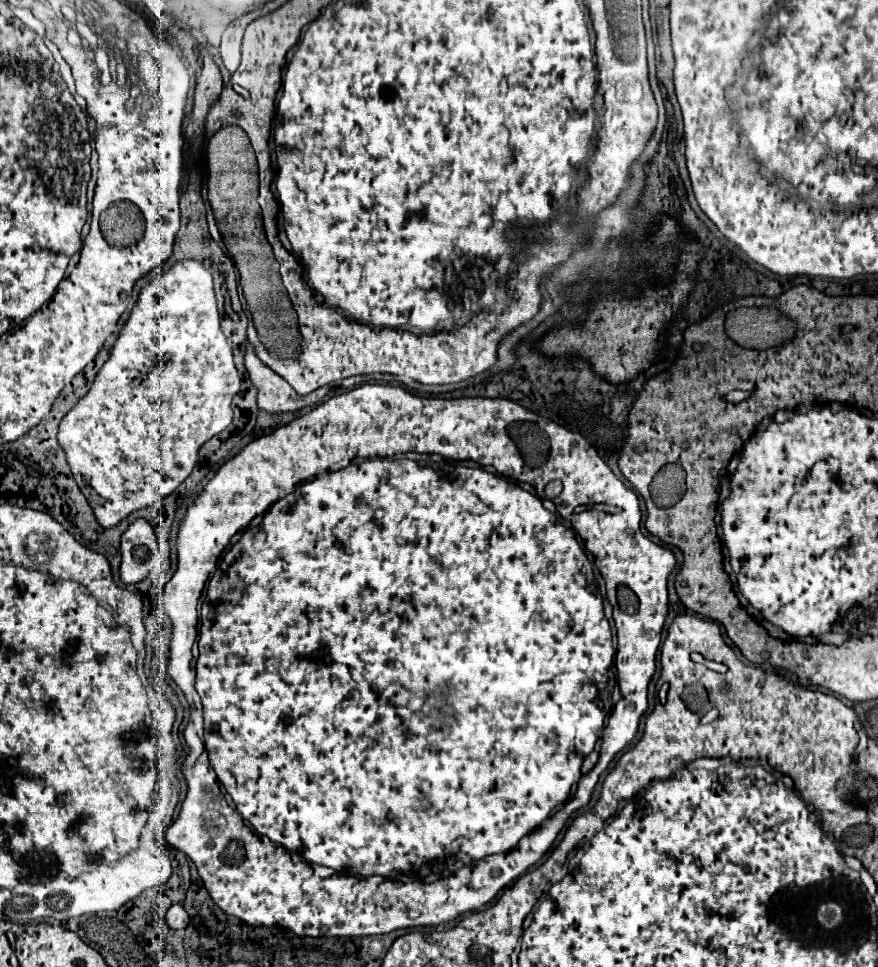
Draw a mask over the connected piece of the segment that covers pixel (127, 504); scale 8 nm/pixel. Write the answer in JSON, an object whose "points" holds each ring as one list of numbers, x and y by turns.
{"points":[[178,261,142,289,138,305,92,389,60,423,58,443,100,527,110,529,130,513,150,507,174,493,192,473,198,461,198,449,232,423,230,403,240,391,240,383,242,377,234,367,232,347,220,329,210,271,198,261]]}

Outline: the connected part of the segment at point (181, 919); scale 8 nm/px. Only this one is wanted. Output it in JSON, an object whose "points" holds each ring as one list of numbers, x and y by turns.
{"points":[[172,905,172,907,168,909,166,921,168,921,168,927,170,927,170,929,178,931,178,929,186,929,186,927,188,927,190,917,188,917,188,913,184,911,182,905]]}

